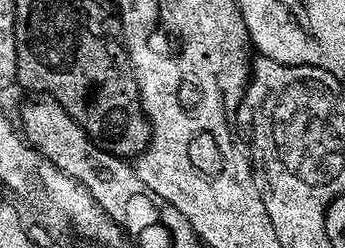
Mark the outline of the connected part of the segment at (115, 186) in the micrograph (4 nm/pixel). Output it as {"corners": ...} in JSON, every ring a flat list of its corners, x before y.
{"corners":[[50,97,28,99,31,100,20,109,18,119,27,142,54,167,61,169,61,173,76,179,116,227,124,229,127,226,127,207,131,207,131,199,135,199,135,195,143,195,143,199,155,199,157,193,153,193,149,185,137,177,134,166,126,158,99,146,85,133,85,129,81,129,81,125,77,125,77,121,73,121,73,117,69,117,69,113,65,113,59,102]]}

